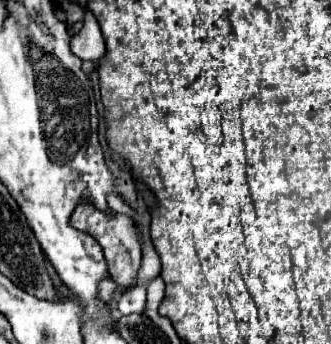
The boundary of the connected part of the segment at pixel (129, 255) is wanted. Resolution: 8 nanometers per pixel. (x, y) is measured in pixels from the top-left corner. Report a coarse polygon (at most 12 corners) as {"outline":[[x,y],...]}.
{"outline":[[78,208],[70,226],[102,244],[110,276],[130,286],[140,258],[134,222]]}

